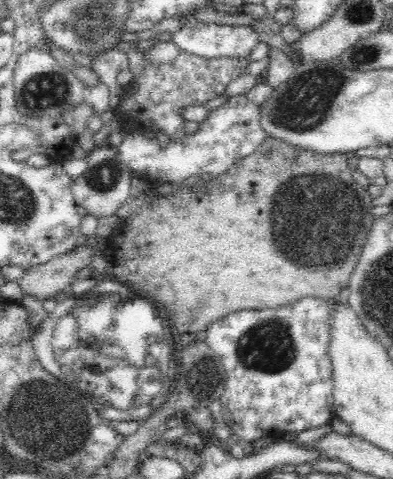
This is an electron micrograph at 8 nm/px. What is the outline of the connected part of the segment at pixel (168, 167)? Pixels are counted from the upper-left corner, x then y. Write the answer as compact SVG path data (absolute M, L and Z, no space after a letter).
M245 95L231 96L227 103L210 111L198 130L191 134L186 133L180 140L170 139L165 147L158 145L156 136L149 138L141 132L126 132L116 149L126 166L136 171L139 177L149 174L149 181L153 185L164 182L180 184L195 174L206 173L217 177L241 158L252 154L264 142L267 134L260 126L259 114L259 106L248 100Z

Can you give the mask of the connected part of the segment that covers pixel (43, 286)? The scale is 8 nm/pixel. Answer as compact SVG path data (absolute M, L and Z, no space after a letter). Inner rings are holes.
M109 240L98 241L94 247L82 245L44 264L37 264L37 267L28 268L24 271L24 276L18 280L23 295L44 300L54 298L60 292L66 292L74 284L77 272L90 266L93 253L105 253L107 243Z

